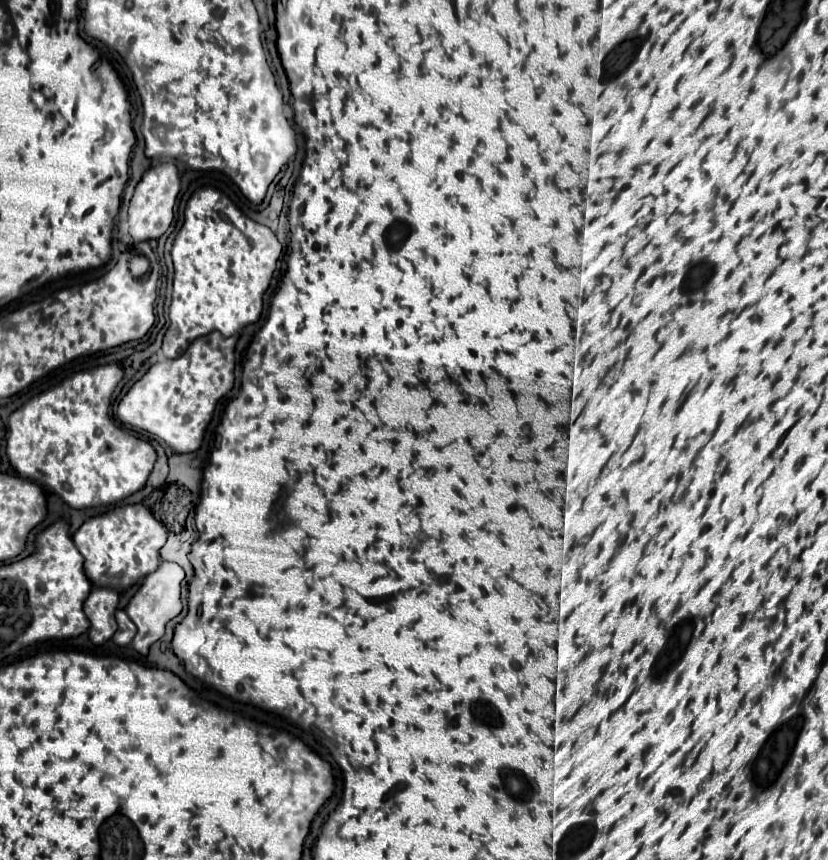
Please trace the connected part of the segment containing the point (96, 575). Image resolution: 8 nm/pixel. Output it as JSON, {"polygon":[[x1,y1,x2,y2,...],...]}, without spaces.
{"polygon":[[127,504,113,508,101,516,93,516,73,534,77,550,85,558,85,572,95,586,111,586,125,590,141,576,147,576,157,568,159,550,167,540,167,528,157,522,149,508,143,504]]}

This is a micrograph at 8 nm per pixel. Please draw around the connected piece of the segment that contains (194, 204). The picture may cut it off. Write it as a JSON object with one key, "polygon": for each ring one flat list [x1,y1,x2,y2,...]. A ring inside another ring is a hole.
{"polygon":[[201,188,185,208,185,222,175,236,171,258,175,266,169,330,163,338,163,356,177,358,199,336,219,330,233,336,261,316,263,292,281,256,281,242,265,224,247,218,233,200,217,188]]}

